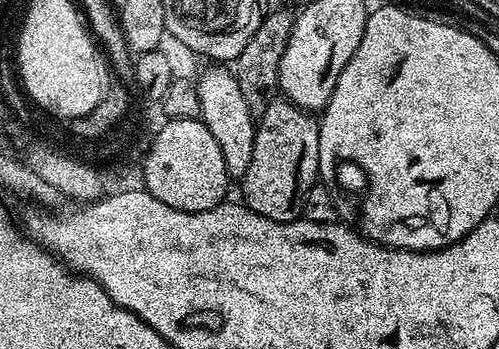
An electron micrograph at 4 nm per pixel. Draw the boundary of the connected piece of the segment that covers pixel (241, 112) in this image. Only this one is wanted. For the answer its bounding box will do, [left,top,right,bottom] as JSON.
[195,67,255,179]

